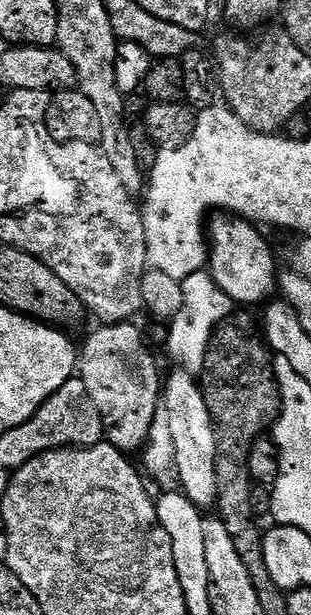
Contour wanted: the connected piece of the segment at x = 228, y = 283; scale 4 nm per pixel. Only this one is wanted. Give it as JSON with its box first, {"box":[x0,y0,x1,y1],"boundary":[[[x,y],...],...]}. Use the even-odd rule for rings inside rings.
{"box":[208,213,276,304],"boundary":[[[229,213],[215,214],[208,223],[209,273],[216,285],[235,304],[265,304],[271,298],[269,295],[275,294],[276,291],[274,251],[270,248],[269,241],[257,229],[259,230],[253,222],[239,219]]]}

